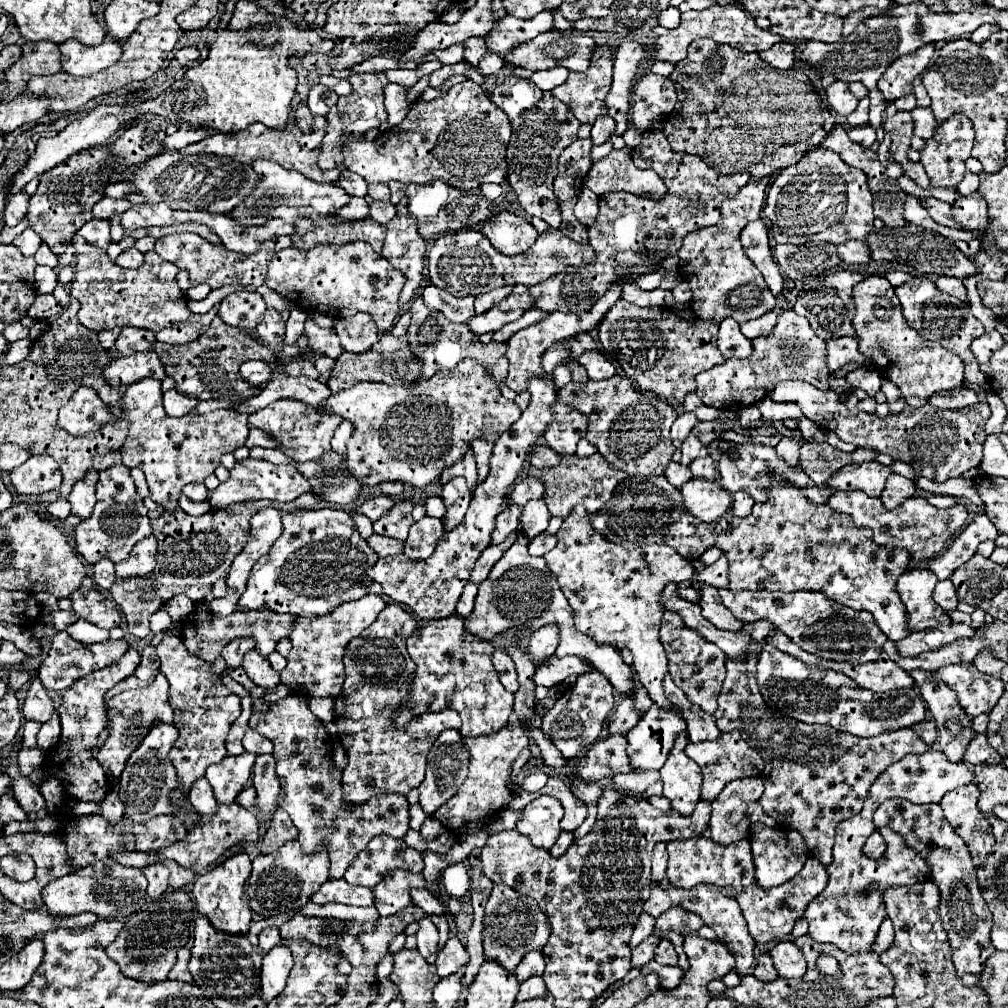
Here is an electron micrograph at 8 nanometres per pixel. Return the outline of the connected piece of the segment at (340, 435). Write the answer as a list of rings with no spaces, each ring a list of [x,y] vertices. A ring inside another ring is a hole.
[[[342,420],[340,426],[336,428],[336,434],[332,438],[332,450],[334,452],[346,452],[346,442],[348,442],[348,436],[352,434],[352,424],[348,420]]]

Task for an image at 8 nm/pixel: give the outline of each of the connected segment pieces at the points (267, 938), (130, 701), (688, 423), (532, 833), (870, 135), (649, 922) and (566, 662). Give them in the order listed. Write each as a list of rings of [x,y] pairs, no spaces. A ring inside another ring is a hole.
[[[264,928],[262,932],[260,932],[260,948],[262,948],[262,952],[266,954],[266,952],[270,952],[276,944],[280,944],[280,932],[278,932],[278,928]]]
[[[160,672],[152,684],[138,688],[138,690],[126,690],[122,694],[114,696],[108,702],[108,714],[110,714],[110,738],[98,750],[96,760],[104,768],[106,778],[110,782],[114,782],[120,778],[120,774],[126,766],[126,760],[138,748],[138,744],[142,742],[142,736],[146,736],[148,728],[152,728],[156,722],[164,722],[164,724],[172,722],[172,706],[168,704],[168,680],[166,680],[166,676]]]
[[[684,412],[684,414],[680,414],[676,418],[676,422],[672,424],[672,442],[674,442],[676,448],[680,448],[682,440],[692,432],[692,428],[696,426],[696,422],[698,422],[698,418],[692,412]]]
[[[540,796],[532,800],[516,822],[516,830],[530,838],[536,848],[550,850],[560,836],[560,820],[564,816],[562,804],[556,798]]]
[[[870,124],[858,126],[858,128],[850,128],[848,136],[850,136],[852,142],[856,142],[856,144],[860,144],[864,148],[870,148],[876,142],[876,130]]]
[[[642,912],[640,914],[640,918],[638,918],[638,922],[636,922],[636,928],[634,928],[634,932],[632,932],[632,938],[630,938],[630,948],[636,948],[644,938],[648,938],[650,934],[654,934],[654,918],[650,916],[650,914],[646,914],[646,912]]]
[[[552,656],[550,660],[546,660],[544,664],[536,666],[536,674],[534,674],[534,682],[538,686],[546,686],[552,688],[558,682],[566,680],[568,676],[580,676],[582,672],[586,672],[586,662],[576,658],[576,656],[566,656],[566,658],[556,658]]]

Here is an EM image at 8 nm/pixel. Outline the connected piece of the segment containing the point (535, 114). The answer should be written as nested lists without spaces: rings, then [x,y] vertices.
[[[510,76],[500,86],[494,88],[490,100],[500,106],[512,122],[510,138],[510,186],[518,196],[518,204],[530,214],[538,216],[550,224],[550,228],[560,228],[560,218],[548,218],[548,214],[560,212],[558,200],[552,190],[552,182],[558,174],[558,156],[568,144],[578,138],[580,122],[568,112],[566,104],[554,98],[550,92],[542,92],[532,80]]]

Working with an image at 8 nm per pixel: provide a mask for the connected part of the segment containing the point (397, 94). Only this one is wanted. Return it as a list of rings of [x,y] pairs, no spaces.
[[[388,84],[384,88],[384,94],[386,94],[386,114],[388,114],[388,122],[392,126],[400,124],[408,110],[410,110],[410,102],[406,100],[406,88],[404,86],[398,86],[398,84]]]

